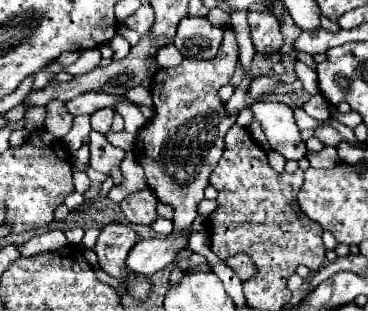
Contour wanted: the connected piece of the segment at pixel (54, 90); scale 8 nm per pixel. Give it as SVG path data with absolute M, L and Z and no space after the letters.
M146 32L146 34L140 38L140 42L138 42L136 46L132 46L130 54L128 54L124 60L110 62L110 64L106 64L106 66L98 66L96 70L86 72L86 74L82 74L82 76L74 76L74 78L68 80L68 82L50 80L42 90L30 92L30 94L22 100L22 104L26 104L26 106L46 106L46 104L50 104L52 100L68 102L68 100L84 94L84 92L102 92L102 90L104 90L106 94L118 94L118 96L122 96L122 94L126 94L130 88L140 86L144 80L150 80L150 78L152 78L152 76L148 76L148 56L152 56L152 52L158 52L160 48L173 44L173 42L174 38L152 37L150 32Z

